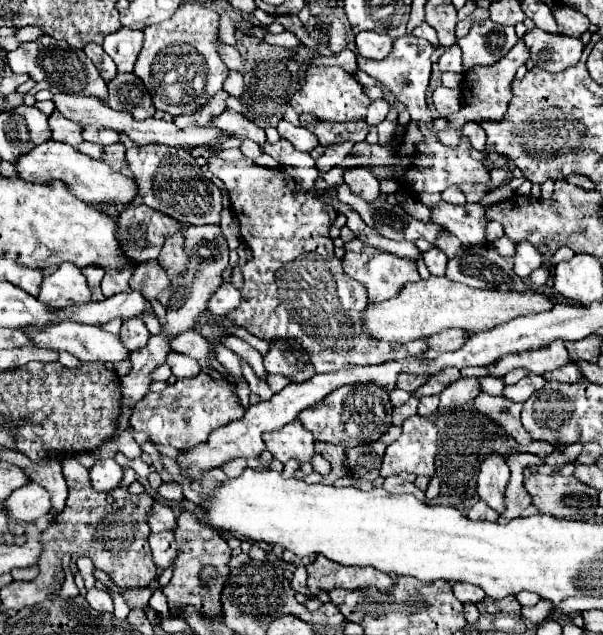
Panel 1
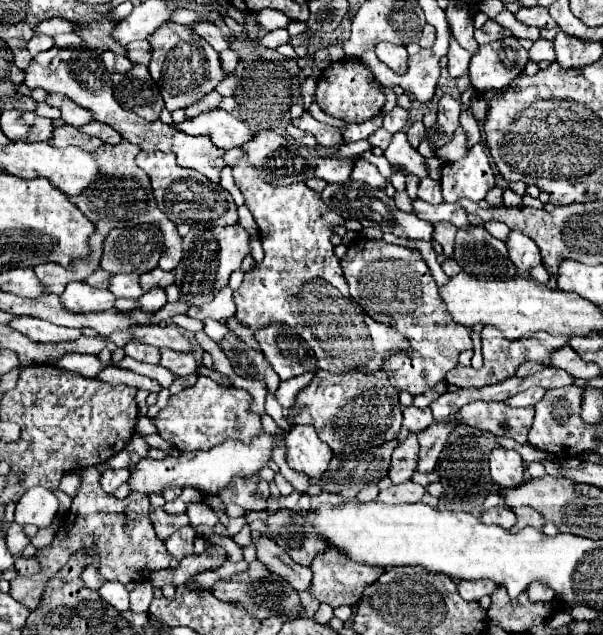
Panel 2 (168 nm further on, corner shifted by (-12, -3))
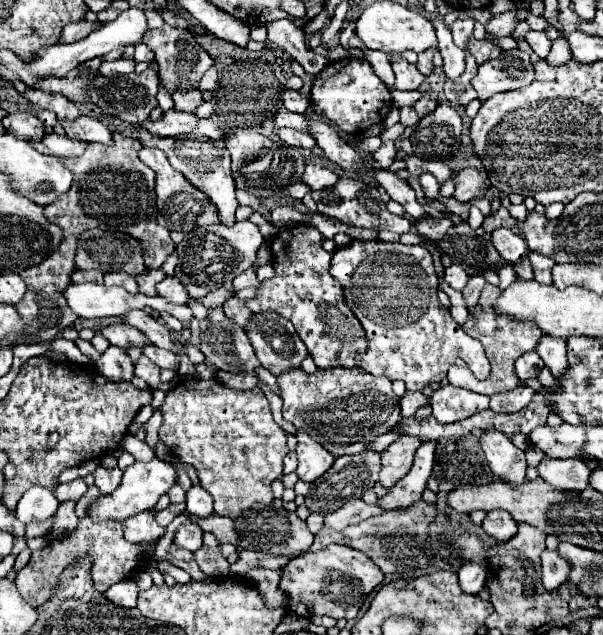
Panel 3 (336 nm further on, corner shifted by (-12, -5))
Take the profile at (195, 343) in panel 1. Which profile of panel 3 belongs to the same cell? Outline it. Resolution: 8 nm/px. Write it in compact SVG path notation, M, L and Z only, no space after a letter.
M108 324L108 326L98 326L100 334L114 346L120 346L120 348L130 348L130 346L136 346L136 348L144 348L144 346L152 346L152 342L148 340L148 336L144 336L140 330L128 326L128 324Z

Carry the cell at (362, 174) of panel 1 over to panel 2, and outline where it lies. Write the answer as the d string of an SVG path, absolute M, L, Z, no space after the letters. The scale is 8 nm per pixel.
M362 158L354 160L352 178L362 180L362 182L368 182L368 186L376 186L376 188L384 188L384 184L386 184L386 178L378 172L378 168L372 166L370 162L362 160Z

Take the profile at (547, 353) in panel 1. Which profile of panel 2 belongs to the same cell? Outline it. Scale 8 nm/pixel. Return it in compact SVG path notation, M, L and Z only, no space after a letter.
M484 326L480 335L482 354L484 355L482 386L498 384L498 382L504 382L506 378L512 378L516 374L516 368L522 362L534 360L534 362L548 364L548 354L552 354L552 350L556 350L556 346L562 346L562 344L568 342L568 338L556 338L556 336L550 336L550 334L544 334L544 332L536 332L534 336L526 336L526 338L520 338L520 340L508 340L494 326Z

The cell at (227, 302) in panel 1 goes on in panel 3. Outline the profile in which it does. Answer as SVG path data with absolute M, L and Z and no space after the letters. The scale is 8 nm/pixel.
M70 284L66 290L64 290L64 298L68 300L68 306L72 308L74 314L78 314L80 318L108 318L108 316L122 316L126 310L130 308L146 308L146 306L152 306L156 312L166 312L174 318L178 318L180 322L184 324L190 324L192 320L192 310L184 304L184 306L176 306L176 304L170 304L166 300L162 300L160 296L144 296L144 294L128 294L124 288L120 286L112 286L112 288L106 288L104 284Z

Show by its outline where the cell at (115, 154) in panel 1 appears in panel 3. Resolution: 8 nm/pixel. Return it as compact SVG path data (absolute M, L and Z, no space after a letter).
M118 132L114 134L112 146L88 144L82 156L64 160L64 164L74 172L72 188L70 192L60 196L60 200L44 208L44 214L60 224L64 232L64 240L60 248L52 256L48 256L44 262L20 272L28 288L40 290L48 284L54 284L56 288L66 290L72 284L72 272L76 270L74 266L76 240L88 226L108 224L108 230L128 232L130 236L134 232L134 236L142 242L146 250L144 254L146 268L152 268L152 270L162 268L166 258L174 254L176 246L170 238L170 232L156 222L158 210L156 210L156 194L154 194L154 172L138 160L140 148L142 144L138 140Z

